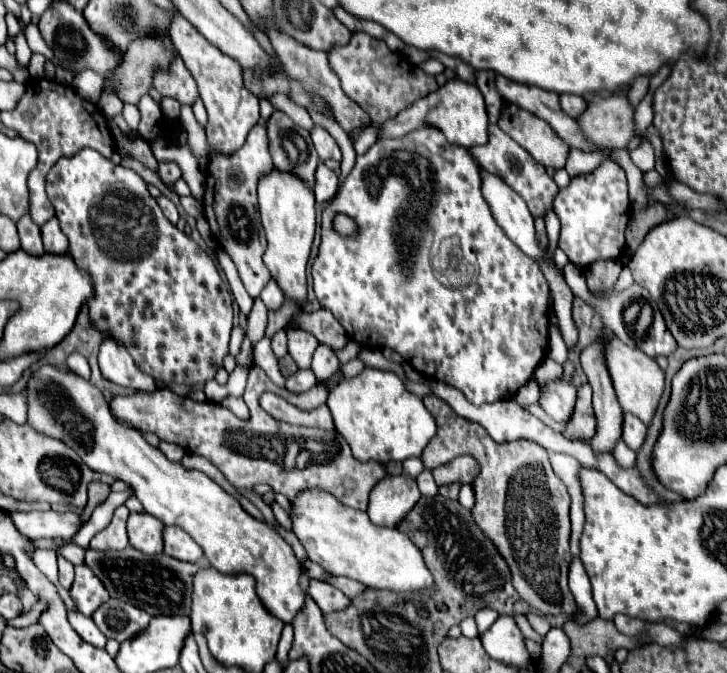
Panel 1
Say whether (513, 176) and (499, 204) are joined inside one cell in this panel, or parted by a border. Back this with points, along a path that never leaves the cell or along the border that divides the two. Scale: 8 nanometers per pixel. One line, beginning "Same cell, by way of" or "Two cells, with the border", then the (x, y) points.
Two cells, with the border (479, 165), (482, 165), (491, 173), (501, 176), (503, 181), (524, 199), (524, 202), (526, 202), (530, 209), (530, 214), (535, 219)

